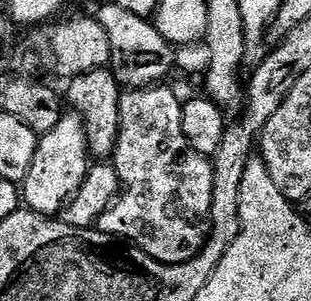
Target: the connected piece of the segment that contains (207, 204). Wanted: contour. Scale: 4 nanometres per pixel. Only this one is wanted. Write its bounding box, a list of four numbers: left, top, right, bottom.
[95,88,213,265]

